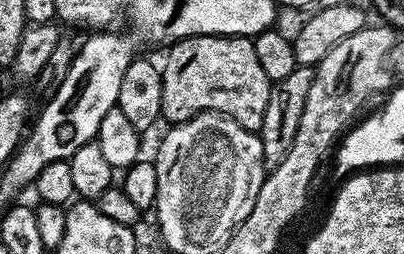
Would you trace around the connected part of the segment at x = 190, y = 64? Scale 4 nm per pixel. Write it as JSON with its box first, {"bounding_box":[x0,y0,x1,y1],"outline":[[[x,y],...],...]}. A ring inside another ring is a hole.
{"bounding_box":[161,34,271,131],"outline":[[[197,34],[172,43],[168,50],[161,72],[161,118],[167,120],[166,123],[186,122],[196,114],[208,112],[226,114],[243,128],[260,131],[271,83],[255,57],[252,37]]]}

